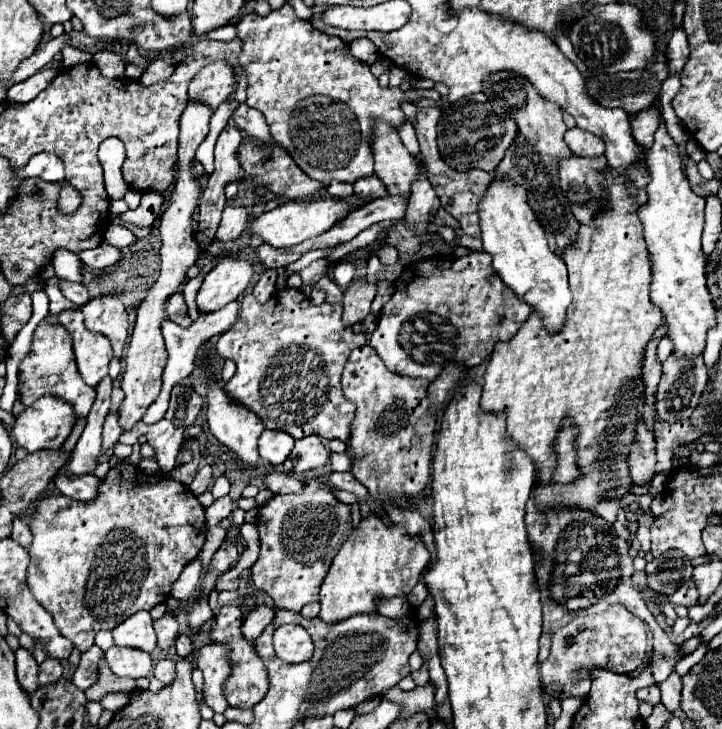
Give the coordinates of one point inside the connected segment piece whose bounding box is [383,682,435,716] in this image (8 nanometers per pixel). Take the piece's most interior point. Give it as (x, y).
(420, 698)

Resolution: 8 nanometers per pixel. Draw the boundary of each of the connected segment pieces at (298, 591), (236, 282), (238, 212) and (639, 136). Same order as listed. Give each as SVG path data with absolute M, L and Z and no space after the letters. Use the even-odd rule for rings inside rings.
M307 480L299 494L273 496L263 506L259 506L255 524L261 538L261 554L255 566L251 568L253 584L273 600L275 608L285 608L291 612L299 612L305 604L319 600L319 588L327 576L327 570L335 554L339 552L339 546L345 542L347 534L353 530L351 508L335 498L331 486L317 480Z
M245 258L221 260L203 280L197 294L199 312L215 312L225 304L237 300L253 278L253 264Z
M227 206L223 210L223 220L217 228L217 240L235 240L239 238L249 224L249 212L245 206Z
M651 104L647 110L639 112L639 114L631 114L631 130L633 130L633 138L639 146L651 148L653 146L653 136L655 130L661 124L661 110Z

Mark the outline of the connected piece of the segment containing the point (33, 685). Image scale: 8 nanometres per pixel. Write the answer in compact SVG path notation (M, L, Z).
M19 648L15 652L15 656L17 656L17 680L19 680L19 686L31 696L39 688L37 662L31 656L31 652L27 652L25 648Z

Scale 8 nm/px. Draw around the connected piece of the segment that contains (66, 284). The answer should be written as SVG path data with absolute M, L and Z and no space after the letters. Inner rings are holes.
M61 280L61 282L59 282L59 288L61 288L63 296L69 298L71 302L75 302L75 304L87 304L87 302L89 302L89 294L87 294L85 286L79 284L79 282Z

